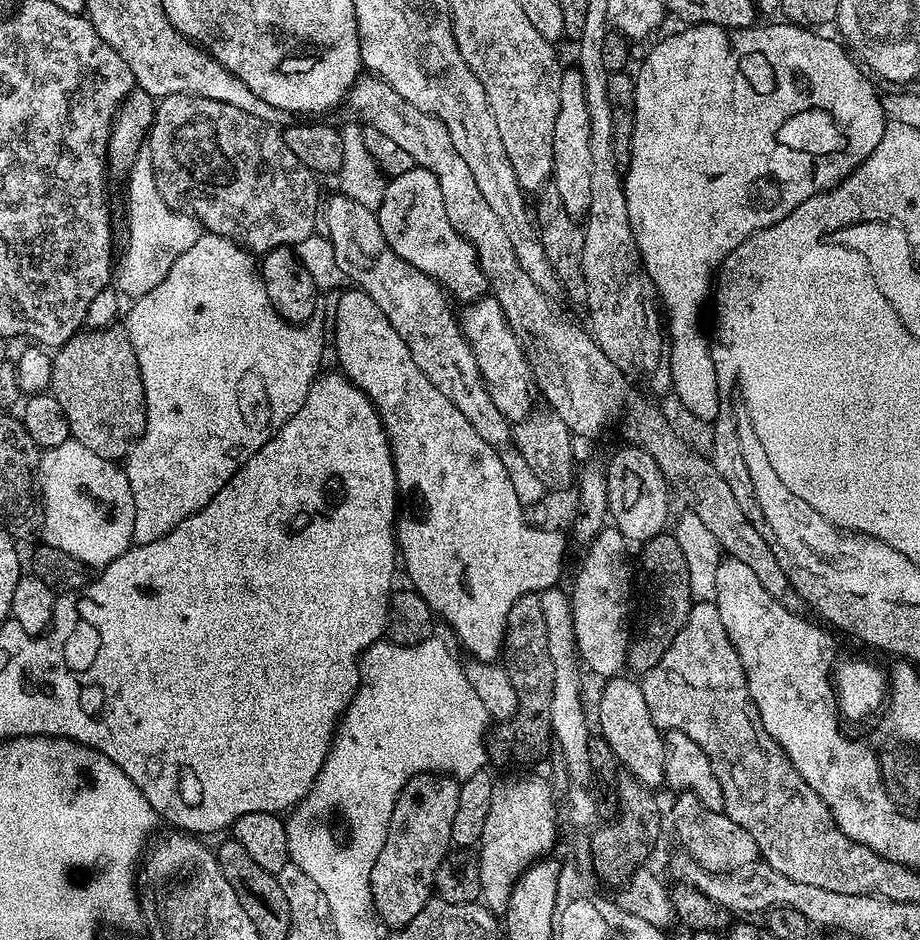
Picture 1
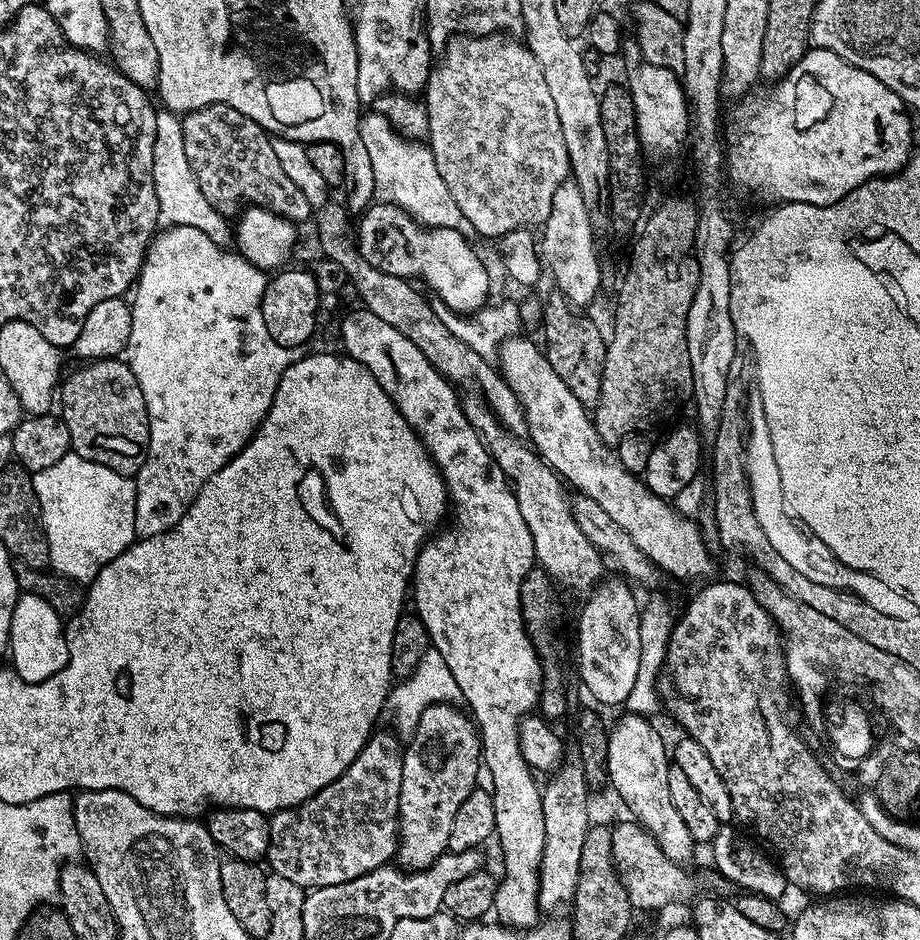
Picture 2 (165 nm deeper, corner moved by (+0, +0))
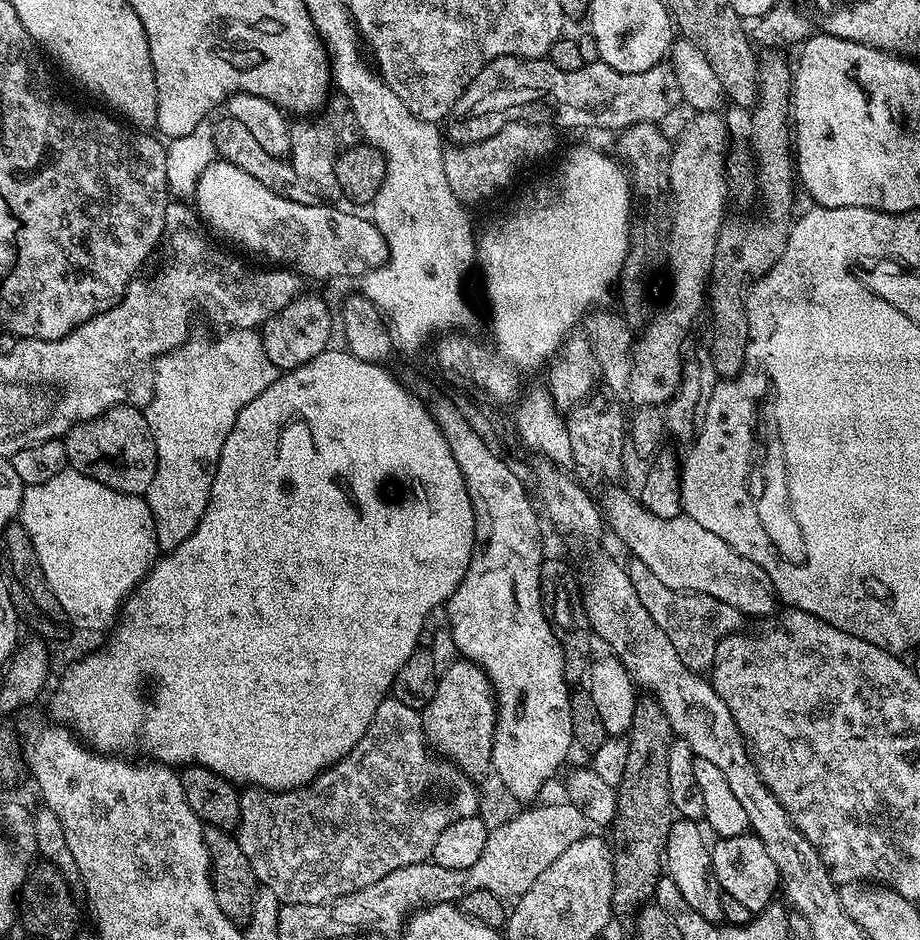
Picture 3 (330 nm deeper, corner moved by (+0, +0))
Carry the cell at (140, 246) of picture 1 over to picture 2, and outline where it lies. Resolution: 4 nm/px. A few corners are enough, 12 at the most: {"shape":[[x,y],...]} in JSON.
{"shape":[[160,110],[154,130],[158,225],[203,228],[227,245],[230,224],[202,194],[182,120]]}

